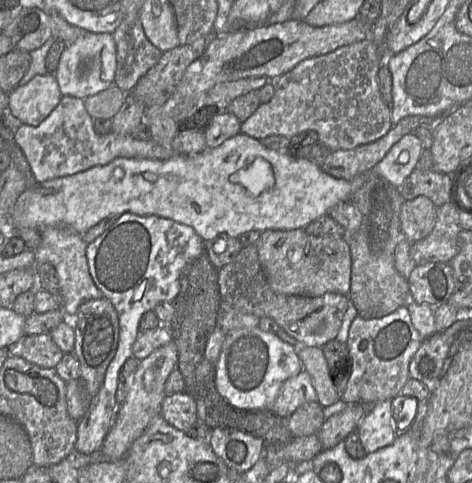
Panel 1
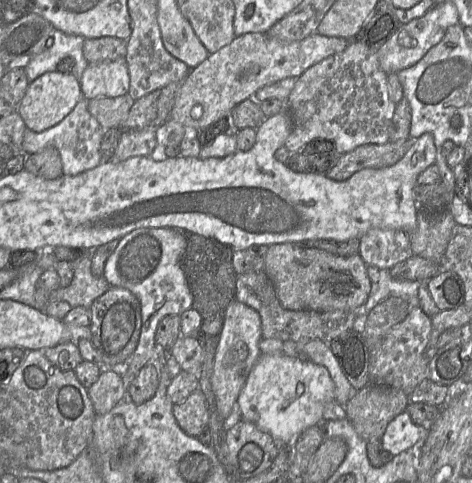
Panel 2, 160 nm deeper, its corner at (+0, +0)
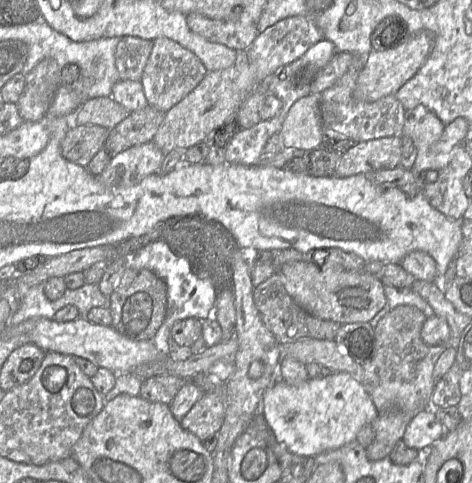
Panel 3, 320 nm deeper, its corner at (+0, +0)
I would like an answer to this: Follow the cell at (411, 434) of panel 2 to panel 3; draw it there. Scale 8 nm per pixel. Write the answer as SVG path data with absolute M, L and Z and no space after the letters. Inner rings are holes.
M425 409L414 415L404 432L402 442L419 450L431 446L444 436L446 430L431 409Z

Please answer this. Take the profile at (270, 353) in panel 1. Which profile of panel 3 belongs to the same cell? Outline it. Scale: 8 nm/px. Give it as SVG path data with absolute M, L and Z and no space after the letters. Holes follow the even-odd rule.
M344 372L309 378L298 385L274 381L264 391L262 403L263 416L277 441L288 451L304 457L314 457L356 441L358 432L379 415L362 383Z

